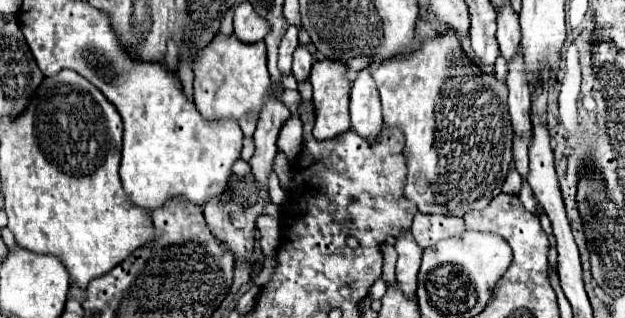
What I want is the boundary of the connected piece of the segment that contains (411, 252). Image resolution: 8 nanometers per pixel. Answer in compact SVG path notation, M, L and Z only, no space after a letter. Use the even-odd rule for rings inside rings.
M411 233L399 235L395 245L399 259L397 259L397 283L407 299L417 299L417 273L421 267L421 253L423 249L415 243Z

